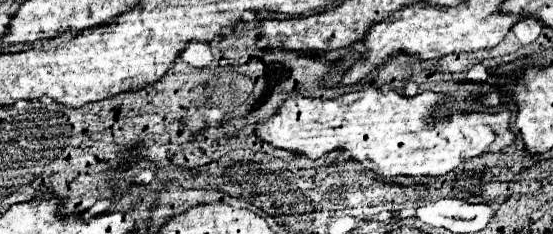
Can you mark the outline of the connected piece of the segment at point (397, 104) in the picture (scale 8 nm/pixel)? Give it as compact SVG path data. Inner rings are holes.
M372 85L356 91L350 103L342 103L342 97L314 99L290 95L270 119L256 123L254 133L272 147L300 153L308 159L320 159L334 149L346 149L354 161L360 161L366 169L386 177L440 177L456 169L464 159L472 159L488 151L500 151L502 147L514 143L514 133L508 125L504 125L504 129L496 129L496 115L492 113L456 113L446 121L432 123L430 113L440 103L444 103L444 95L432 91L404 97L394 91L382 93Z

